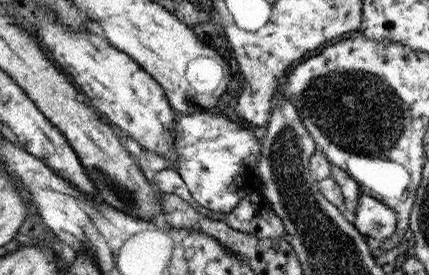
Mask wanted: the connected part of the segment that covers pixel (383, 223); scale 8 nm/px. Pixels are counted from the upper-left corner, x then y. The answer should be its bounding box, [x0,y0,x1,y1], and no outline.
[354,194,397,241]

